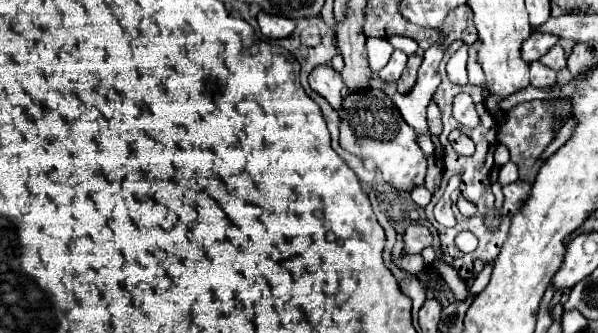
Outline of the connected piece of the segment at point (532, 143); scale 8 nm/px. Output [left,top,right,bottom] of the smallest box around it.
[498,97,572,183]

